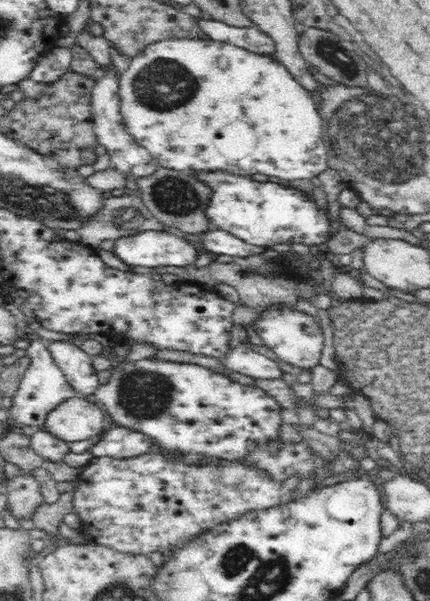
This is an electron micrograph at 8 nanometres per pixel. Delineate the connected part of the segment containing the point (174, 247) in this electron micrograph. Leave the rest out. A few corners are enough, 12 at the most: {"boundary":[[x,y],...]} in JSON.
{"boundary":[[172,231],[114,241],[128,267],[194,267],[196,247]]}

